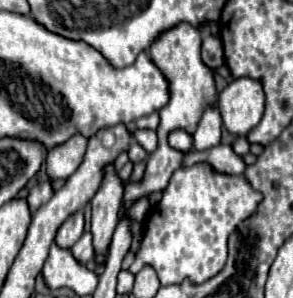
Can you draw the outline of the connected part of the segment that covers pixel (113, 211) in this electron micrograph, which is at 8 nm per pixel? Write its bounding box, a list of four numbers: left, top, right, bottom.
[91,164,123,260]

